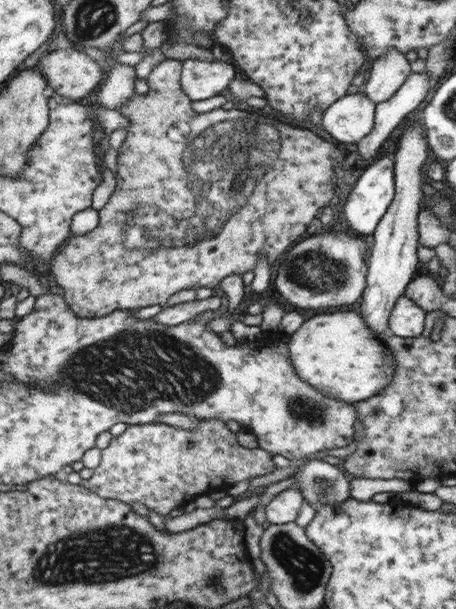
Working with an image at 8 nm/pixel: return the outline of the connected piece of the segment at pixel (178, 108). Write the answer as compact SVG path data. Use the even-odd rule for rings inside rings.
M164 58L156 66L152 67L152 70L148 73L146 78L148 91L144 93L144 95L133 94L128 98L127 102L121 104L119 108L116 110L128 119L129 126L125 129L125 139L122 141L121 147L117 153L116 159L116 176L115 176L115 187L110 197L108 198L105 205L97 211L99 215L99 222L97 226L90 232L88 235L80 235L80 236L71 236L70 241L66 242L66 246L62 248L62 253L58 254L58 257L54 259L54 263L51 264L50 273L55 277L55 281L62 289L64 289L64 299L65 302L69 304L69 307L74 311L74 314L77 315L78 318L98 318L113 312L116 309L132 309L137 310L139 308L144 308L152 305L164 305L168 298L184 289L197 289L199 287L207 287L213 290L216 289L218 285L220 285L221 280L224 277L228 277L229 274L239 274L241 275L243 272L253 271L254 266L257 265L258 256L264 256L266 258L266 266L271 268L272 266L276 266L276 260L278 260L278 256L282 254L282 252L286 253L288 251L288 246L304 232L304 228L312 222L312 218L316 216L316 212L334 196L334 190L332 190L332 186L330 186L330 178L334 176L334 160L338 160L338 162L342 162L342 158L340 158L340 152L338 152L338 148L334 146L334 144L330 144L330 142L318 137L311 131L307 129L303 129L300 127L292 127L290 125L286 125L280 123L277 119L270 117L267 114L267 111L259 111L260 108L251 107L251 111L239 110L233 107L230 110L223 110L220 108L216 108L214 110L198 114L192 110L191 100L182 92L181 86L179 85L179 76L181 73L181 62L177 59L169 59ZM282 160L292 160L288 166L284 164L284 168L274 168L274 166L278 166L278 162L282 162Z

